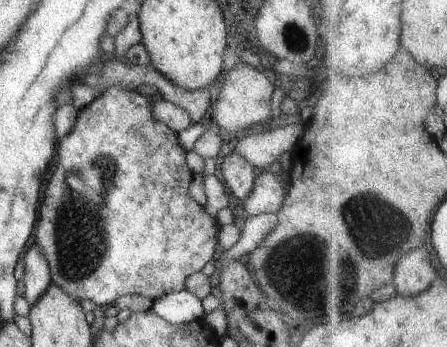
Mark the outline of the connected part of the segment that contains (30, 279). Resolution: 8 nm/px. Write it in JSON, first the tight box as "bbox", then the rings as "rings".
{"bbox":[23,244,49,304],"rings":[[[32,244],[24,253],[23,260],[24,299],[33,304],[49,286],[49,265],[36,244]]]}

